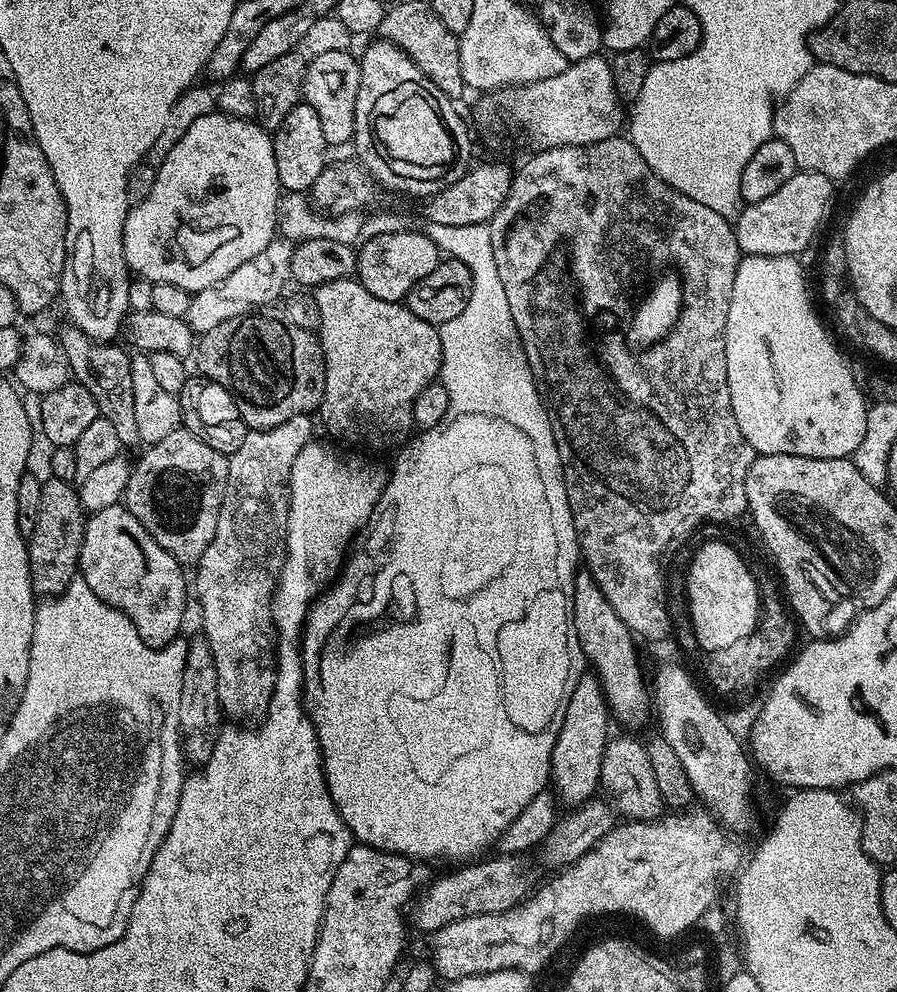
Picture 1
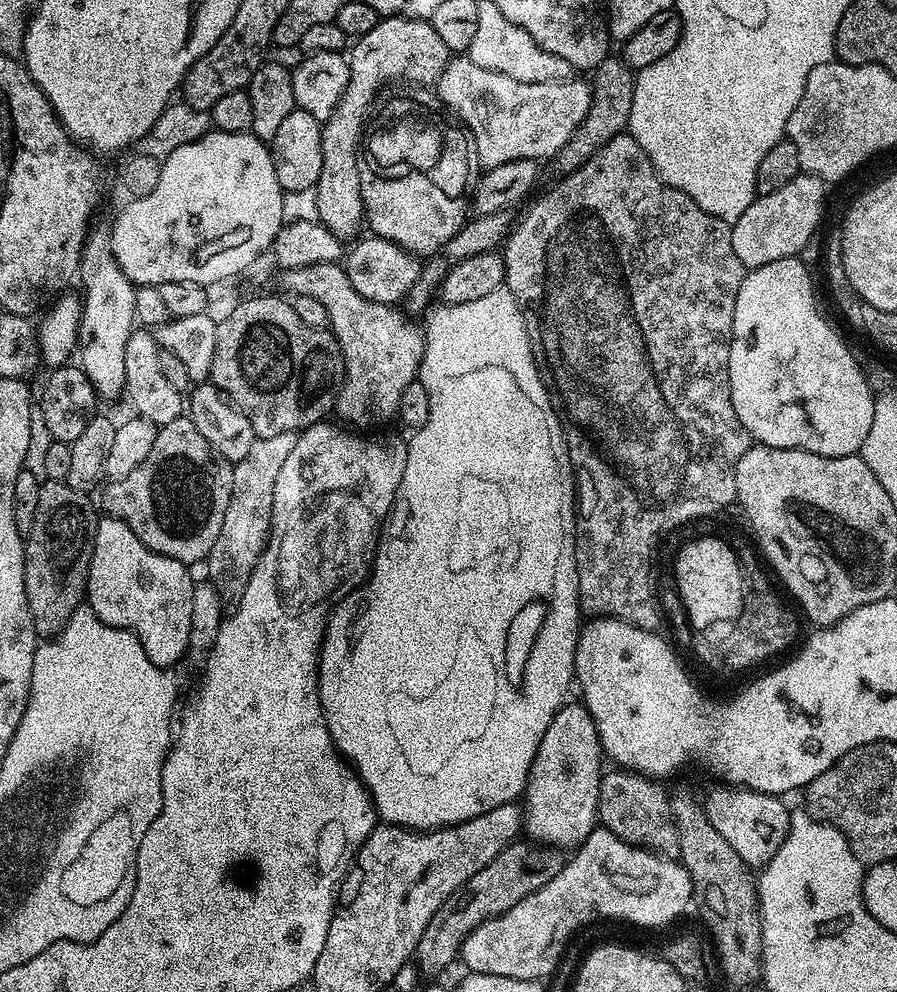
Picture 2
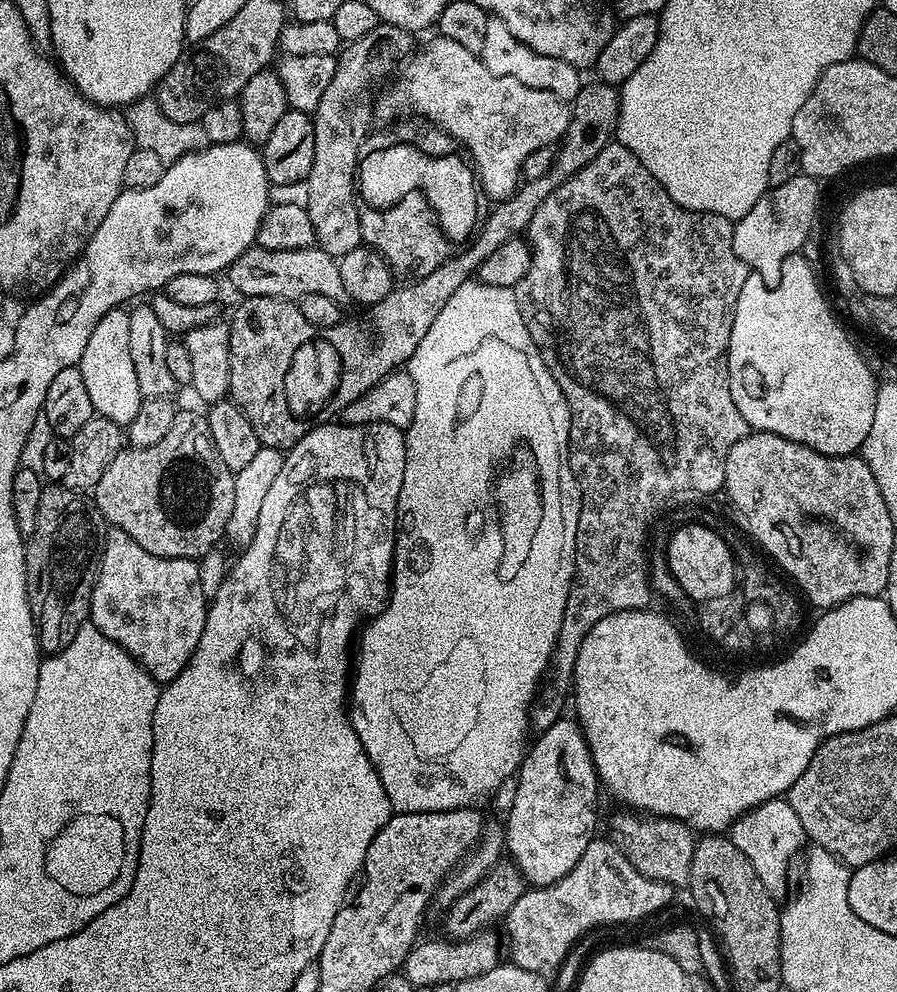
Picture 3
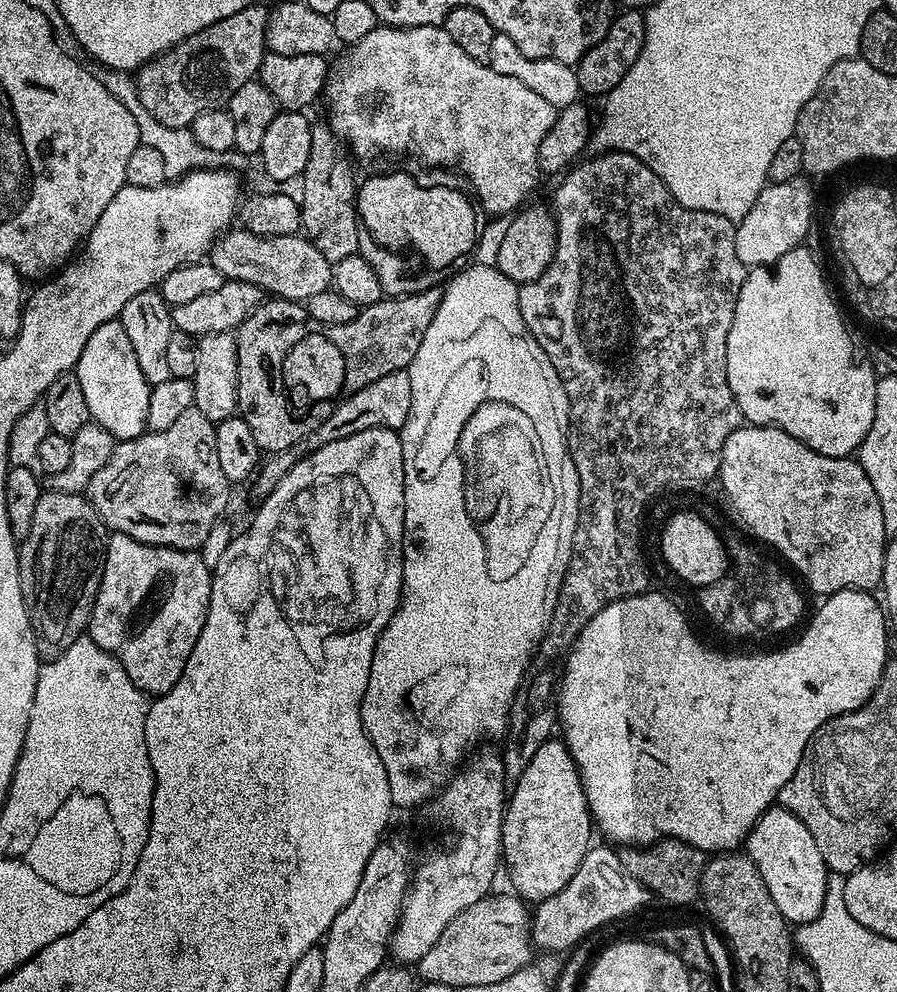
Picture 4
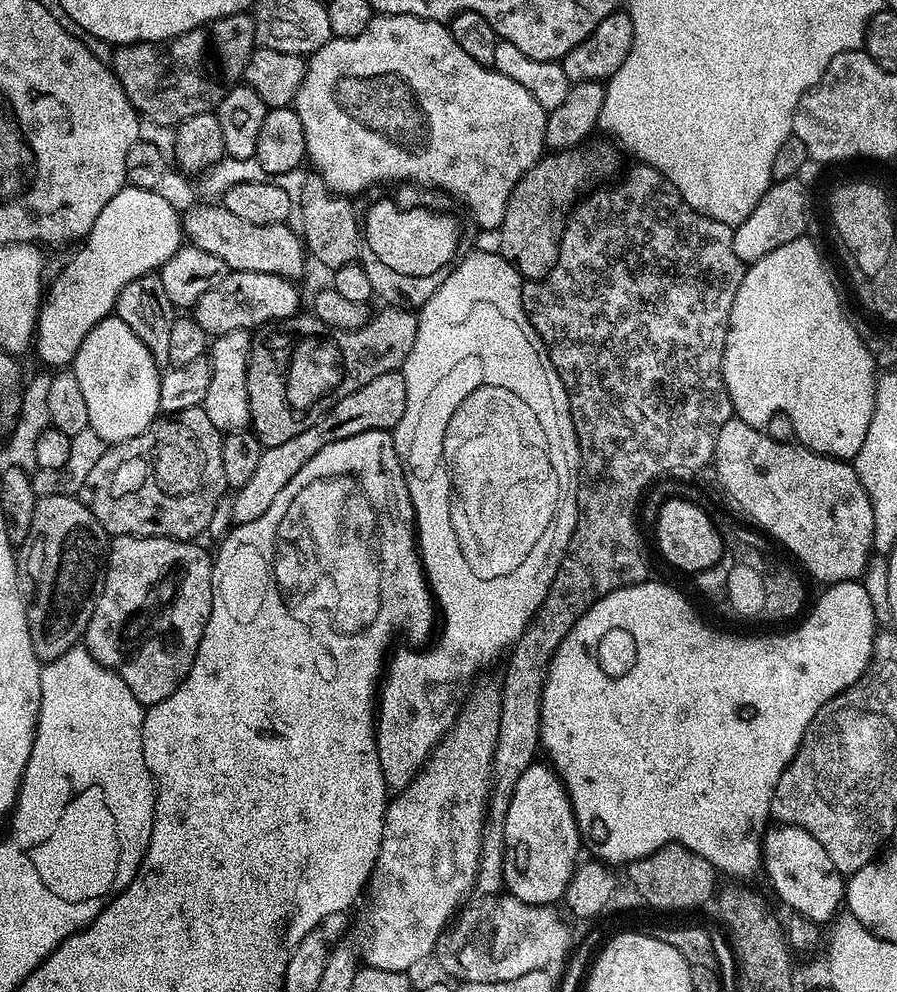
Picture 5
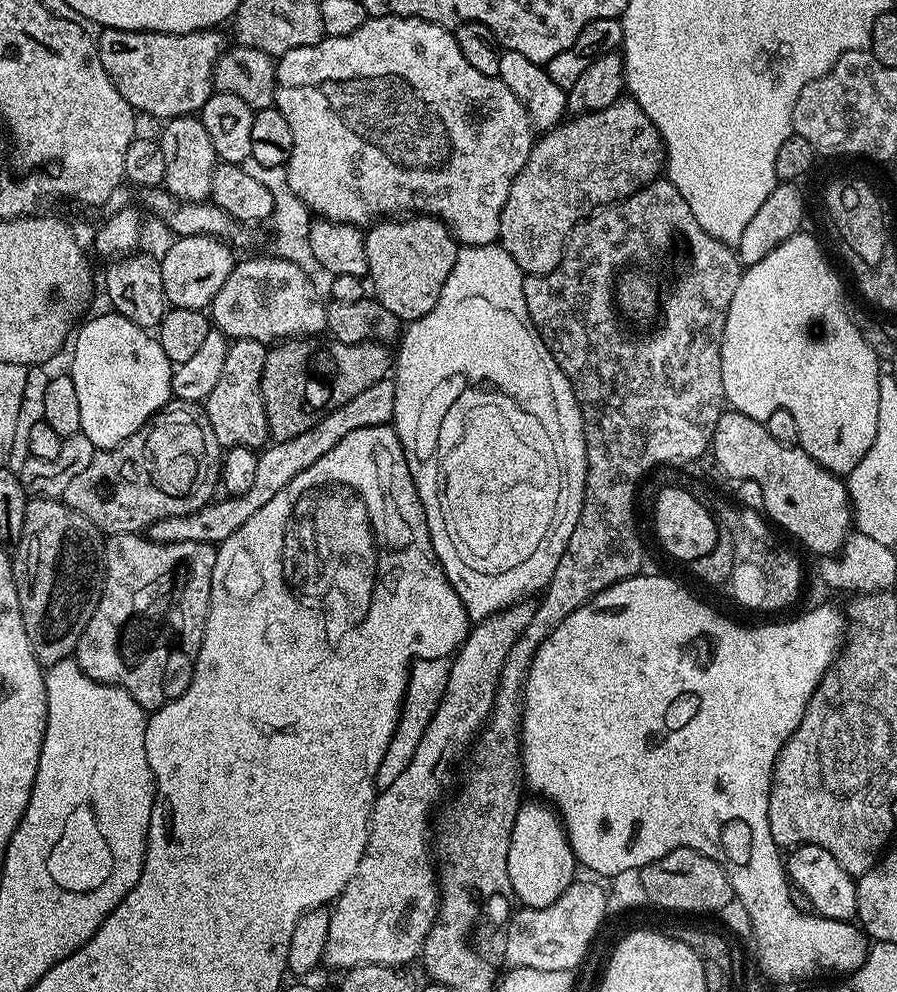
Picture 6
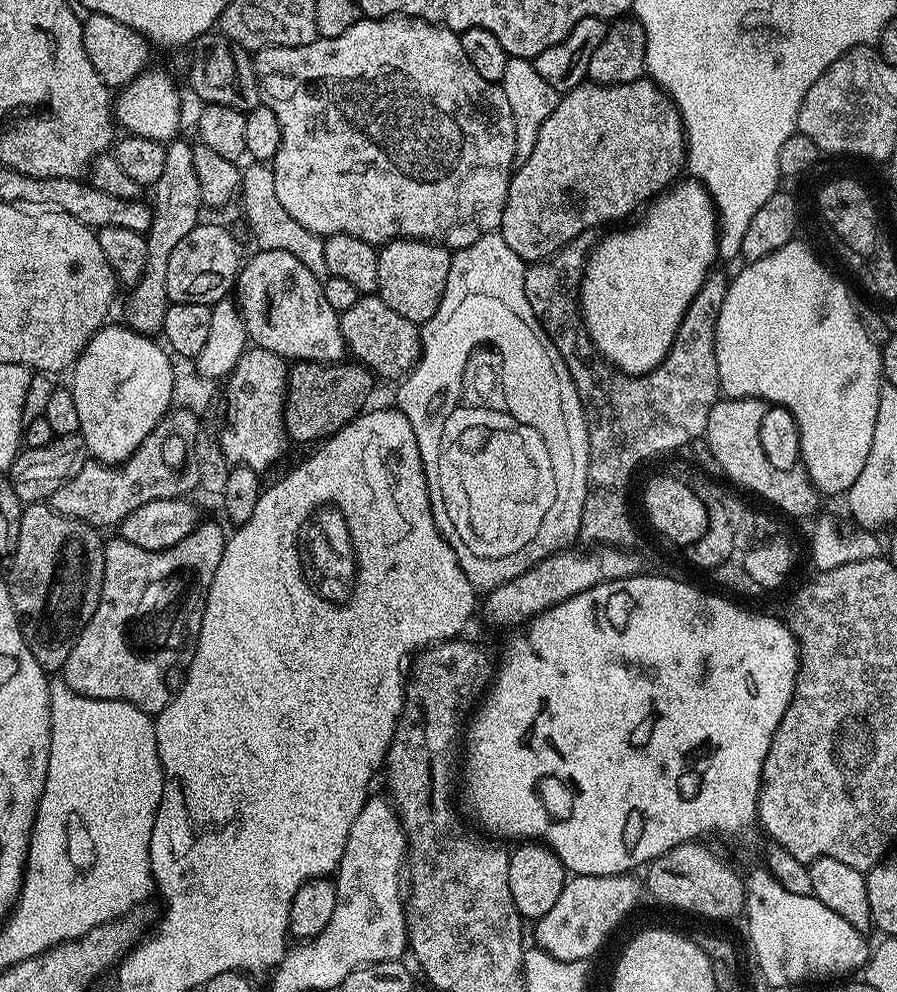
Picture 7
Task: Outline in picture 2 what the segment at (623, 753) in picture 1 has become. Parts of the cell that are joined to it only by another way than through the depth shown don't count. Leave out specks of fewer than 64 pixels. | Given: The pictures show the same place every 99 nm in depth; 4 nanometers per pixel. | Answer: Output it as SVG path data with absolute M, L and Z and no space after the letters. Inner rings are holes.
M627 770L605 771L600 777L598 802L599 823L618 838L648 852L658 852L662 856L676 858L680 855L680 839L676 829L676 819L672 816L672 802L669 793L664 793L665 785L651 776Z

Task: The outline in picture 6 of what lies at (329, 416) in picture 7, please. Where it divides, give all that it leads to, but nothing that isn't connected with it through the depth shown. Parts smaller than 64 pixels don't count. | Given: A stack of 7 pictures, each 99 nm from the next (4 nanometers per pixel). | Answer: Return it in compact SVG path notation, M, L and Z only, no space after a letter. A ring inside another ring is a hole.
M289 338L268 348L260 389L268 435L273 441L298 438L298 434L310 430L330 410L350 402L350 398L358 398L362 390L393 371L394 356L387 343L367 340L347 344L334 339L329 339L328 344L320 342L316 338Z

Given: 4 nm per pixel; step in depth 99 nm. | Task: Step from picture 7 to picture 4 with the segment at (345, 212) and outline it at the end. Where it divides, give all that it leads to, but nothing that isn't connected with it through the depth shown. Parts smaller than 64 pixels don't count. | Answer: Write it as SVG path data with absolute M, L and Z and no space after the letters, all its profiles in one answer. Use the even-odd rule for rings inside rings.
M434 24L413 28L377 26L374 30L370 30L370 34L366 34L366 38L362 38L362 42L351 45L345 52L348 53L337 64L331 65L322 96L324 100L328 99L328 117L326 117L328 127L349 149L352 147L360 156L368 156L371 152L405 152L408 156L425 156L436 168L452 168L455 164L460 164L465 178L472 183L472 188L476 191L475 199L478 204L480 199L479 207L481 209L484 207L486 211L493 212L496 216L507 217L527 201L524 199L531 194L532 187L536 184L536 176L538 177L536 166L538 146L542 146L546 130L554 126L558 111L554 106L550 106L550 102L546 102L546 98L534 94L530 86L522 86L518 78L506 78L506 74L498 74L493 68L489 68L485 61L470 58L470 54L466 54L466 50L462 50L462 46L458 46L458 42L450 38L450 34L443 26Z

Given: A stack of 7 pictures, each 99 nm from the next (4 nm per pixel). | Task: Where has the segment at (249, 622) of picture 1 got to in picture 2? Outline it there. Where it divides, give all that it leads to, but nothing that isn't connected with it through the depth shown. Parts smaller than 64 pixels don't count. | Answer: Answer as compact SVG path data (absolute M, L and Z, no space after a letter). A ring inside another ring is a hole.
M297 433L274 434L274 438L258 438L246 453L246 458L235 461L232 469L232 493L230 506L226 506L226 518L222 518L222 530L214 538L214 546L206 557L207 579L221 593L244 591L244 583L256 569L260 556L268 547L268 535L272 532L272 507L274 506L274 482L278 482L278 470L286 462L286 454L294 450Z

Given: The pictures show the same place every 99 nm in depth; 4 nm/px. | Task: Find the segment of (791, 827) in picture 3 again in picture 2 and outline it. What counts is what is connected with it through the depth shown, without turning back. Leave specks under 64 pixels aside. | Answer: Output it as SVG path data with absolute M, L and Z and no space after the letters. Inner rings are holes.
M719 786L702 803L710 818L710 826L730 842L731 848L753 870L763 870L778 854L778 846L788 833L790 826L790 808L783 804L780 796L771 796L765 792L752 792L739 786Z

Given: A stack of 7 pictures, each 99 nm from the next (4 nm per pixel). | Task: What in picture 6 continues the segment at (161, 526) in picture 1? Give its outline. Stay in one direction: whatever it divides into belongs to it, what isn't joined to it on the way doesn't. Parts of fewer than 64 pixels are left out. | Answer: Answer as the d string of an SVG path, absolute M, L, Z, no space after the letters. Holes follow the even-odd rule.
M176 400L169 403L166 410L157 412L137 432L130 434L126 442L97 450L90 466L68 483L62 499L70 510L82 514L82 518L89 520L101 534L140 534L162 518L185 516L205 508L219 481L221 463L222 449L218 438L214 438L214 426L210 426L210 418L203 407L196 402Z

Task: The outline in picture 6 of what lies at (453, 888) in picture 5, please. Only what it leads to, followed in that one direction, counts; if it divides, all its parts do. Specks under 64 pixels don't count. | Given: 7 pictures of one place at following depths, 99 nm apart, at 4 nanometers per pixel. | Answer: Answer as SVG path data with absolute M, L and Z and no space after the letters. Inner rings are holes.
M525 598L519 604L511 604L509 608L503 608L502 611L490 614L485 620L475 621L471 625L468 637L460 645L448 669L448 685L444 691L444 699L440 701L440 705L436 707L436 712L430 718L426 730L422 734L422 742L418 742L418 750L414 750L414 758L410 762L410 766L406 766L406 770L402 770L402 774L398 774L398 778L394 778L394 782L390 782L390 786L379 789L377 798L372 803L372 817L368 823L368 841L366 842L366 850L362 854L362 862L358 862L358 870L354 870L354 878L350 878L350 882L346 882L342 894L334 901L330 908L330 934L326 938L326 950L324 951L323 958L325 965L329 964L332 968L340 968L339 970L357 968L358 966L366 966L367 964L385 964L386 966L395 968L397 966L408 966L404 964L410 963L415 956L417 959L423 953L424 943L434 926L436 912L440 908L438 868L434 863L433 849L428 849L428 819L432 816L432 807L439 802L440 795L444 792L444 783L448 780L448 767L467 748L471 749L473 747L474 741L479 737L484 725L487 724L488 717L492 715L496 706L496 692L500 688L500 675L509 663L512 651L514 650L514 642L518 642L518 638L524 633L526 626L530 626L530 618L534 618L535 613L536 604L531 599Z

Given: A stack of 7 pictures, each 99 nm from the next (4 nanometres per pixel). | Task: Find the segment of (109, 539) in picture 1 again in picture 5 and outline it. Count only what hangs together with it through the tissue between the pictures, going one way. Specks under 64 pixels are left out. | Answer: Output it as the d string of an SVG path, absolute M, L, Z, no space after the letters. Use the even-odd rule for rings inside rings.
M118 536L111 541L106 557L106 567L104 569L104 585L100 591L98 602L94 606L94 614L90 618L88 628L82 637L83 647L94 657L99 664L106 666L126 686L130 686L130 694L138 698L138 702L145 706L151 706L170 698L174 690L186 678L190 666L194 662L194 654L198 654L198 642L202 642L202 634L206 630L206 622L212 613L212 562L213 557L204 548L199 548L199 543L190 540L171 540L165 536Z

